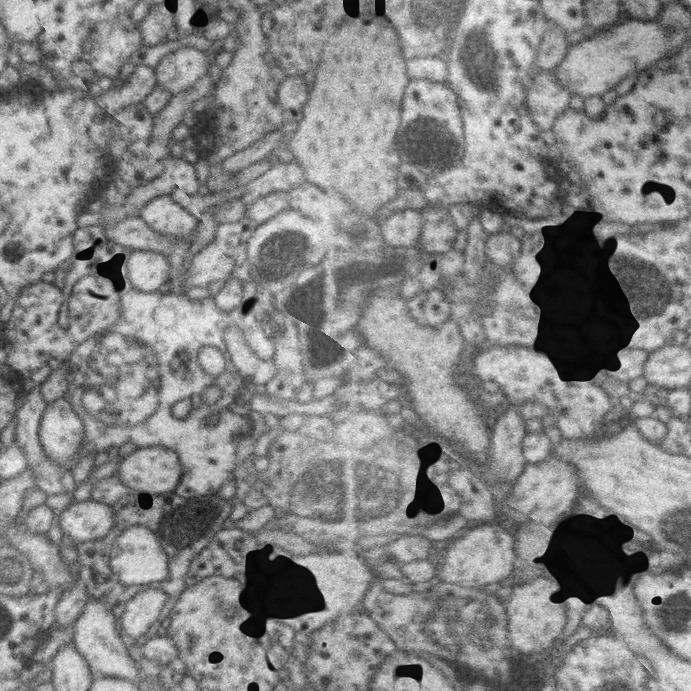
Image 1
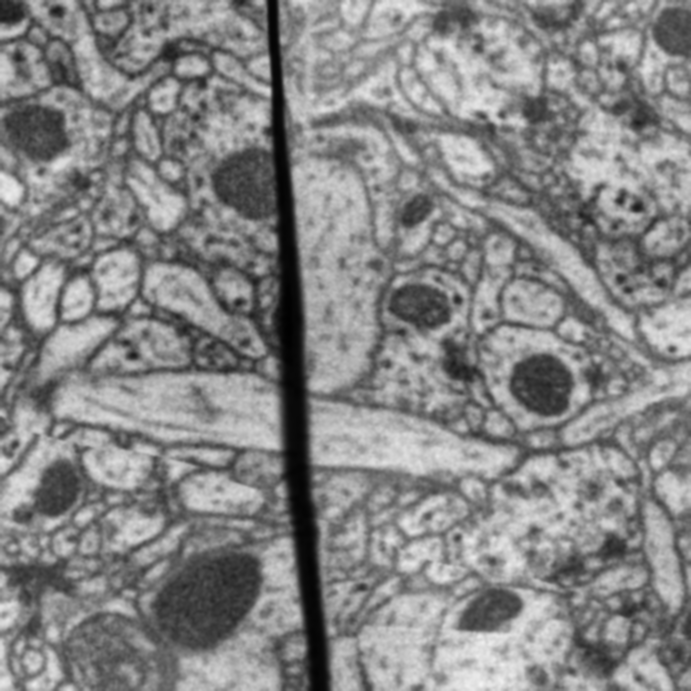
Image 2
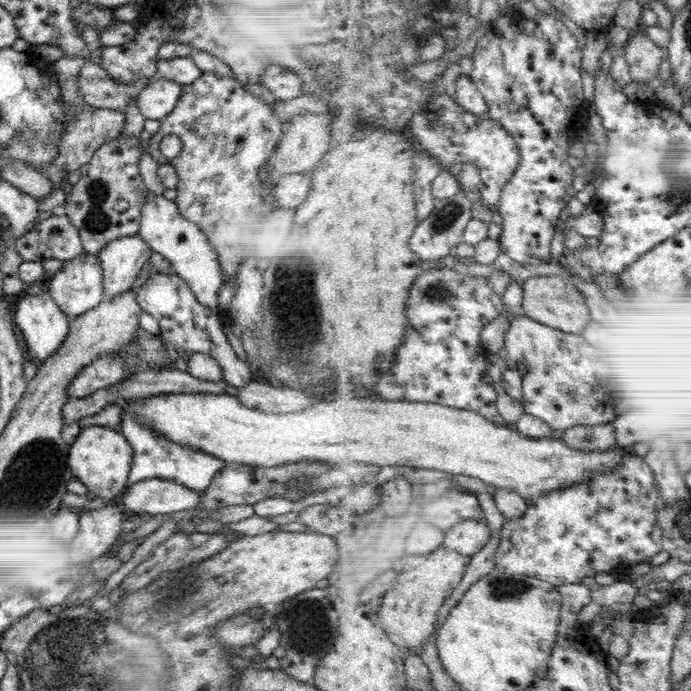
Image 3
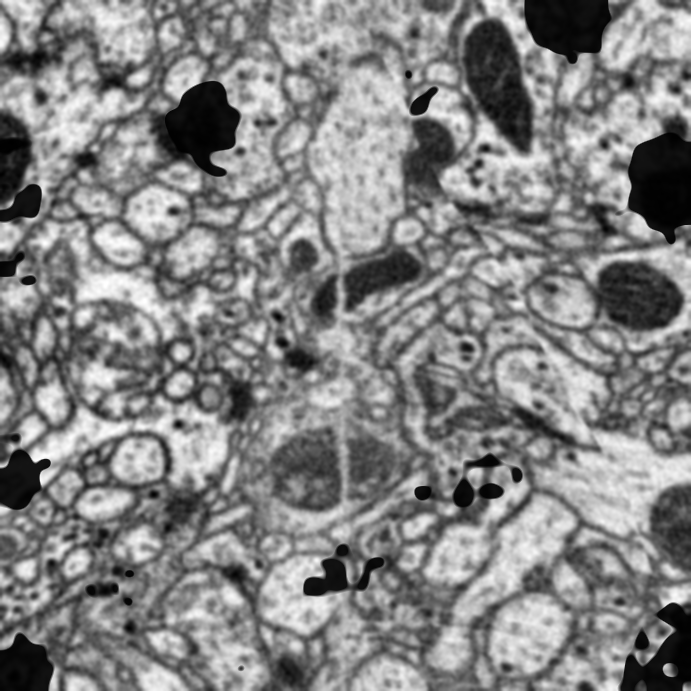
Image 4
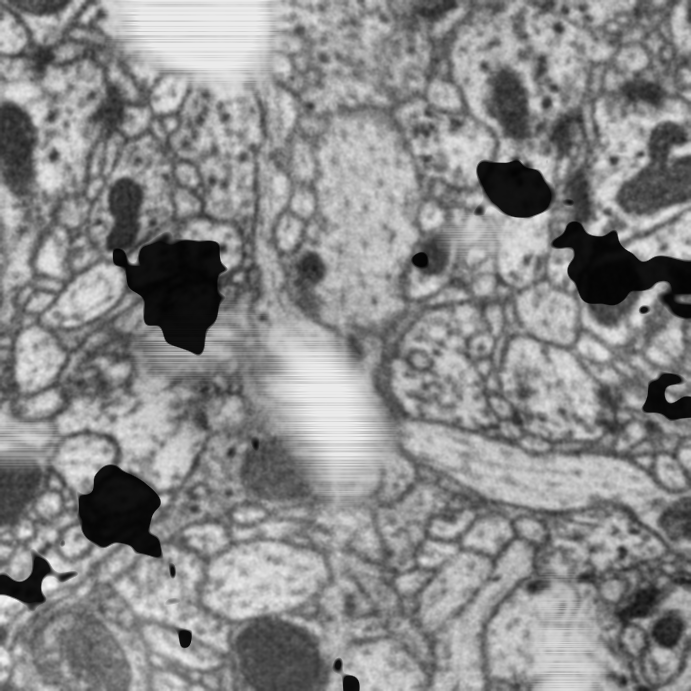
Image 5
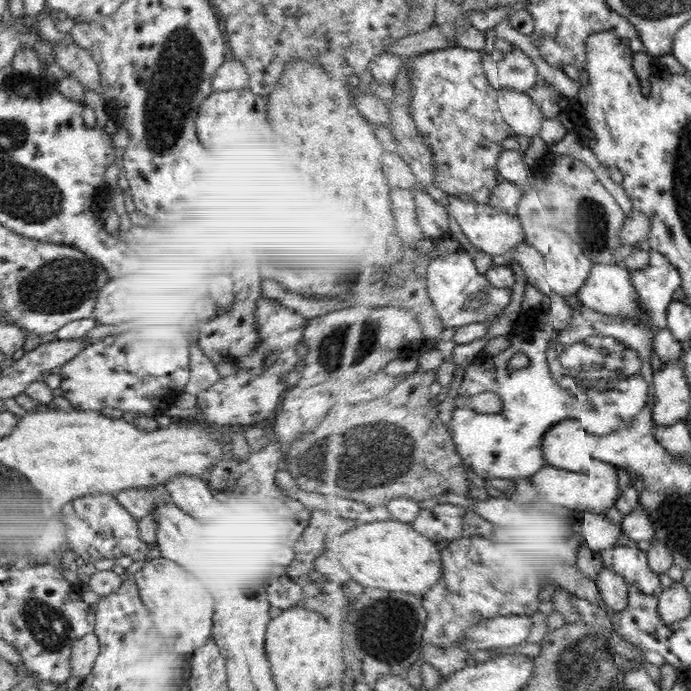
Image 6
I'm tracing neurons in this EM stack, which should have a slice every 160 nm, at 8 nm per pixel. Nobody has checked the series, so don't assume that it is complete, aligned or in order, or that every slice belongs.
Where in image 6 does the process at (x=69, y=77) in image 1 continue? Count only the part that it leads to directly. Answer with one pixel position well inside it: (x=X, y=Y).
(x=565, y=17)

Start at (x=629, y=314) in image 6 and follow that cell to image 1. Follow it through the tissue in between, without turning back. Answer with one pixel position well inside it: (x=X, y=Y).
(x=148, y=272)

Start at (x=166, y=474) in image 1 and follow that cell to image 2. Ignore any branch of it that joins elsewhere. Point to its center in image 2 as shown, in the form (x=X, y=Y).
(x=118, y=462)

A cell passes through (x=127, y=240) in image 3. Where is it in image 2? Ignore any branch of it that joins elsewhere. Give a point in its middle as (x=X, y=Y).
(x=115, y=272)

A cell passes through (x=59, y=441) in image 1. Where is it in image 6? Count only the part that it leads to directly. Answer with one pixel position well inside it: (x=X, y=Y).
(x=672, y=399)

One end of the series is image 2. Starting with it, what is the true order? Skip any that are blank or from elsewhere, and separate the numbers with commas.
2, 3, 5, 6, 4, 1

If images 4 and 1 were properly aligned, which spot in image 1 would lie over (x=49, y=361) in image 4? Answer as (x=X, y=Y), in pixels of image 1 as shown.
(x=58, y=380)

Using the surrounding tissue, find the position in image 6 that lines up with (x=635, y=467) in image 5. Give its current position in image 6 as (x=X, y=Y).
(x=43, y=427)

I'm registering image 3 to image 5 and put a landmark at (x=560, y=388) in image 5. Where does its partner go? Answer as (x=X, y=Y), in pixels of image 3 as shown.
(x=567, y=371)

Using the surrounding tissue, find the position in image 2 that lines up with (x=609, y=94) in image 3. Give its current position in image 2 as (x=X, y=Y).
(x=578, y=88)

